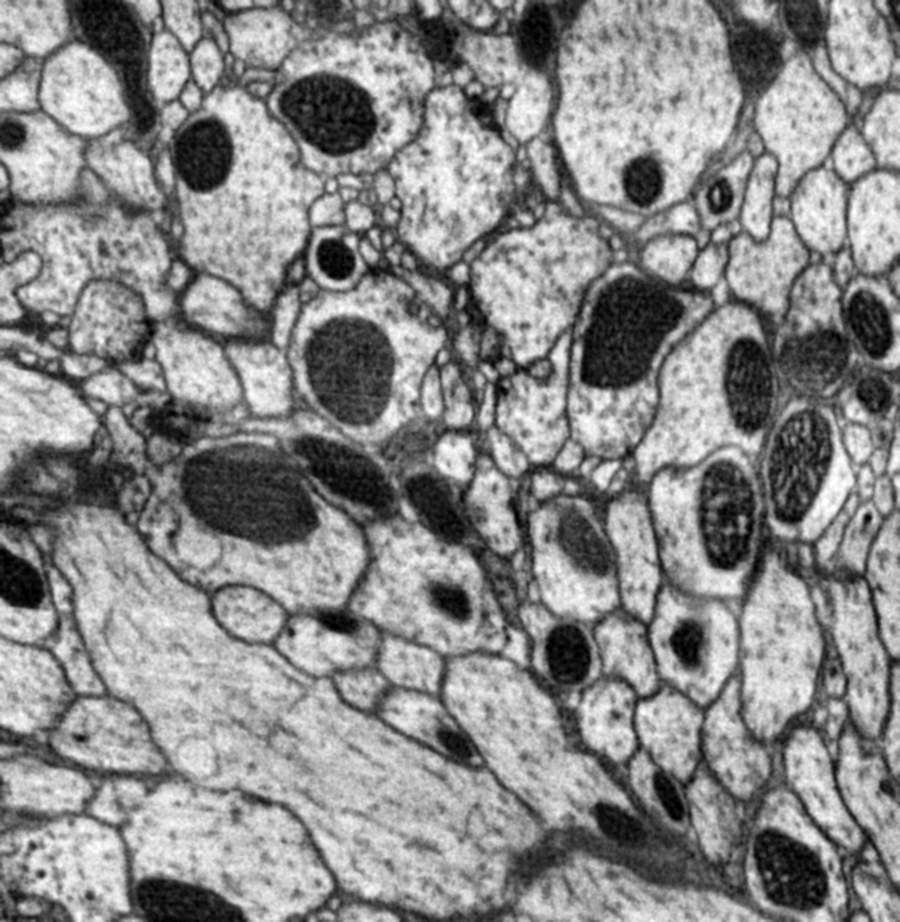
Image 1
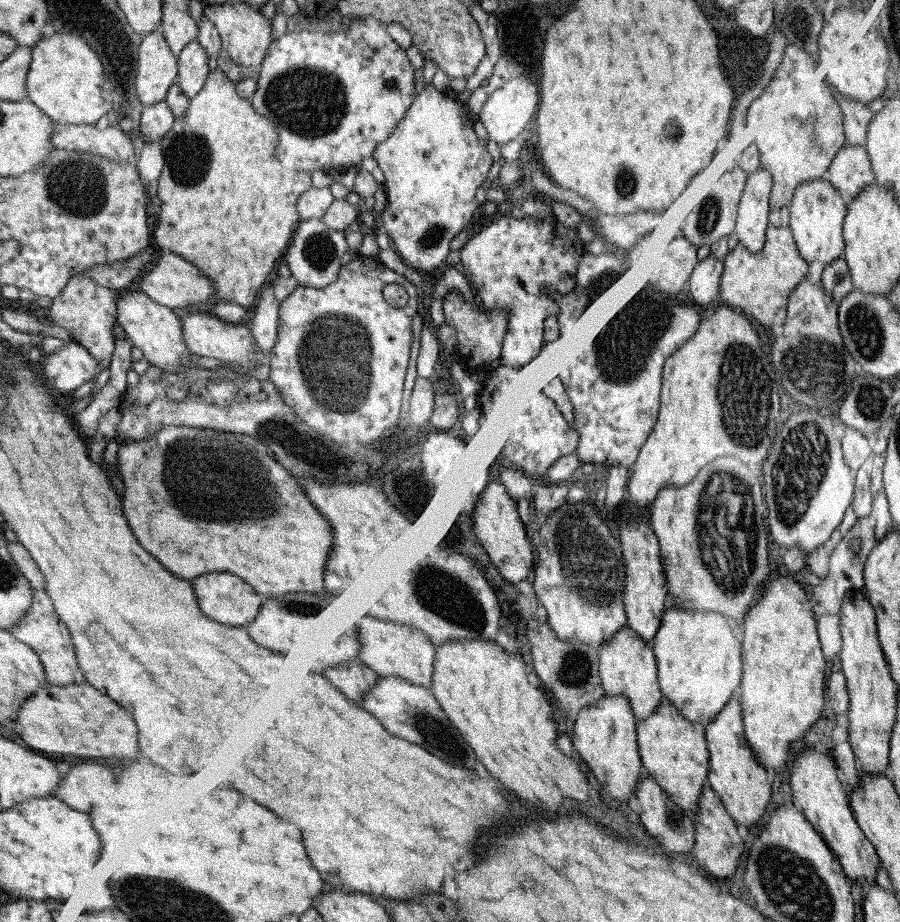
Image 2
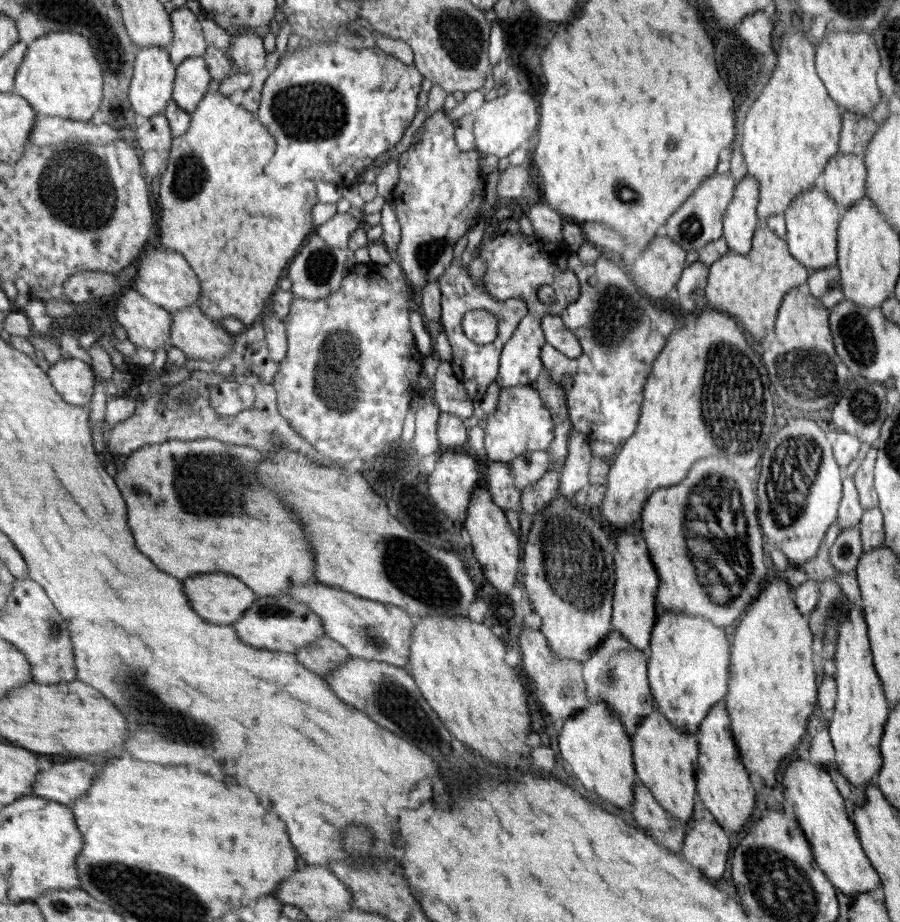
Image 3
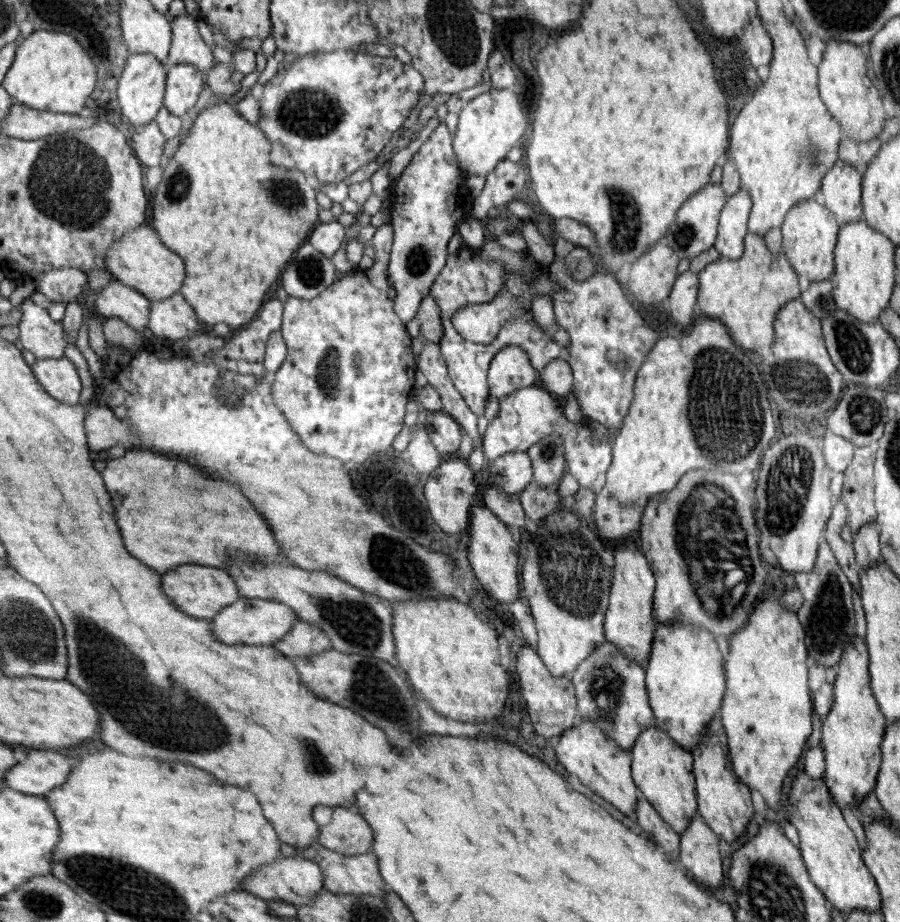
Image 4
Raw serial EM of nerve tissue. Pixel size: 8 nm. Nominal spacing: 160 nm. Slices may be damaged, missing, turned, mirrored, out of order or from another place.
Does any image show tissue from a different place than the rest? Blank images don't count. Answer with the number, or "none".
none

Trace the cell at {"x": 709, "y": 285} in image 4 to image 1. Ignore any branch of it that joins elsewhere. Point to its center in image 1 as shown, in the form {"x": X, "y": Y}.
{"x": 762, "y": 274}

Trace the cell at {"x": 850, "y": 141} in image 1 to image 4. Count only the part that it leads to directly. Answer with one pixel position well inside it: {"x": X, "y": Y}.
{"x": 841, "y": 190}

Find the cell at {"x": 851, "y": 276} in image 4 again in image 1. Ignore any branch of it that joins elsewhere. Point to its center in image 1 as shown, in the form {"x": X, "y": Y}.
{"x": 881, "y": 225}

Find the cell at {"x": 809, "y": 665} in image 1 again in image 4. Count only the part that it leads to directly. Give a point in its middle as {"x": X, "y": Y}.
{"x": 768, "y": 712}

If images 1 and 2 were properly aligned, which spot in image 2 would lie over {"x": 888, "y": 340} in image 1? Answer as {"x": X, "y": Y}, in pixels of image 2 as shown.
{"x": 891, "y": 342}

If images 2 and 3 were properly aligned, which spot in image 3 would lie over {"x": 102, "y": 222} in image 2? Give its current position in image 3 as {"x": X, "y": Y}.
{"x": 113, "y": 232}

